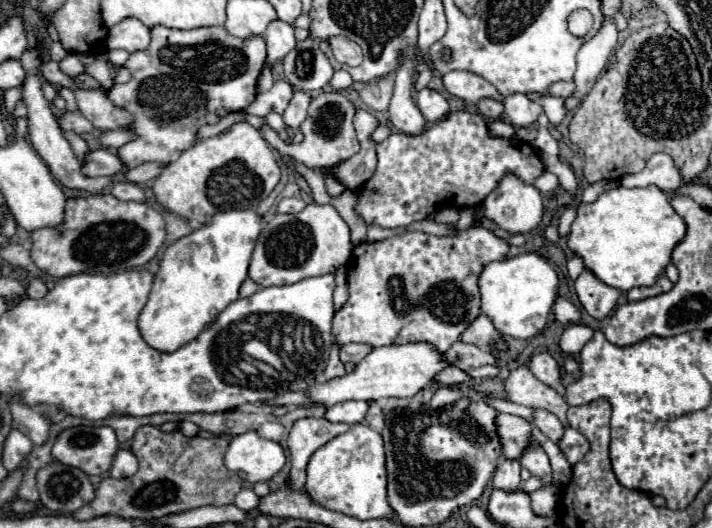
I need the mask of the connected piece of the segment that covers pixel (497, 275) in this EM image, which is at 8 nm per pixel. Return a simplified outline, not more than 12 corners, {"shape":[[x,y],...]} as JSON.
{"shape":[[538,253],[488,263],[482,313],[500,333],[530,339],[560,295]]}

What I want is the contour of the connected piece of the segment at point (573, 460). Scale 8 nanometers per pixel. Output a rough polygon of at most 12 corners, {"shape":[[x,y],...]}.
{"shape":[[566,427],[558,447],[570,465],[586,455],[586,437]]}

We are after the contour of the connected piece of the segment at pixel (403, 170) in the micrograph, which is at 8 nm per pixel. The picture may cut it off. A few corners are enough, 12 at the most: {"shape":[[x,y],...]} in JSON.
{"shape":[[478,113],[378,143],[358,191],[368,225],[476,207],[504,175],[546,171]]}

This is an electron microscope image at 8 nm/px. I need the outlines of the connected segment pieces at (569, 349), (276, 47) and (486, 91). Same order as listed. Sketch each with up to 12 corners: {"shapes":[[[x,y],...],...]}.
{"shapes":[[[572,325],[560,337],[560,349],[576,355],[592,337],[586,325]],[[274,19],[264,39],[268,63],[284,59],[296,45],[294,27]],[[468,71],[444,75],[444,87],[466,105],[504,101],[486,79]]]}

